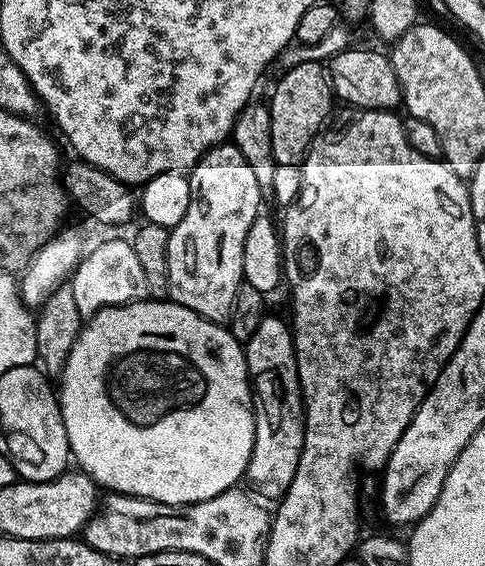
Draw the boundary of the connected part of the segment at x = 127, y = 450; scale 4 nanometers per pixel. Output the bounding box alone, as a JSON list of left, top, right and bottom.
[56,298,254,504]

